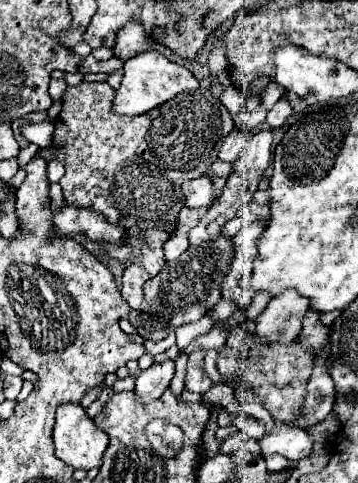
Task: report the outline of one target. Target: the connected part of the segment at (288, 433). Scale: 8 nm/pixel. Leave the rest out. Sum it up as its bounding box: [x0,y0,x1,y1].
[259,424,313,462]

